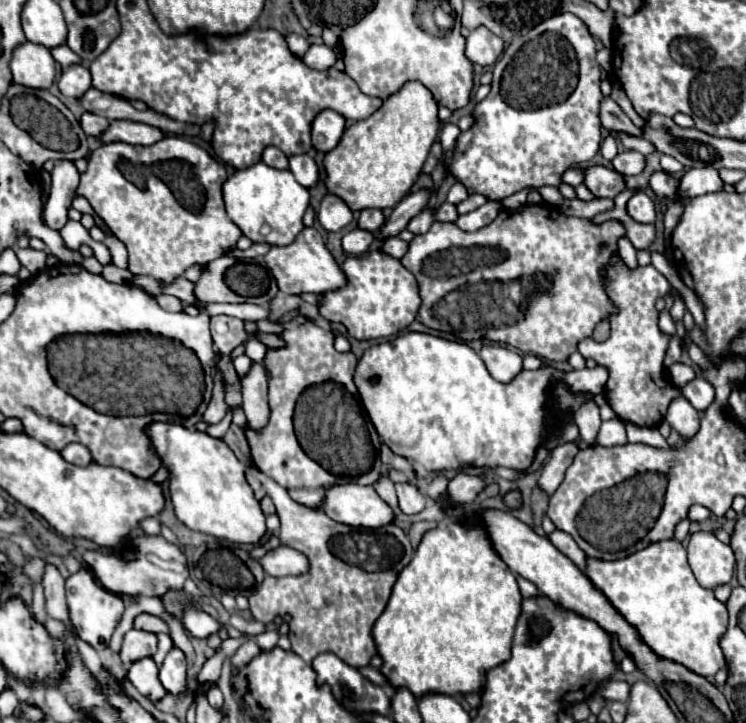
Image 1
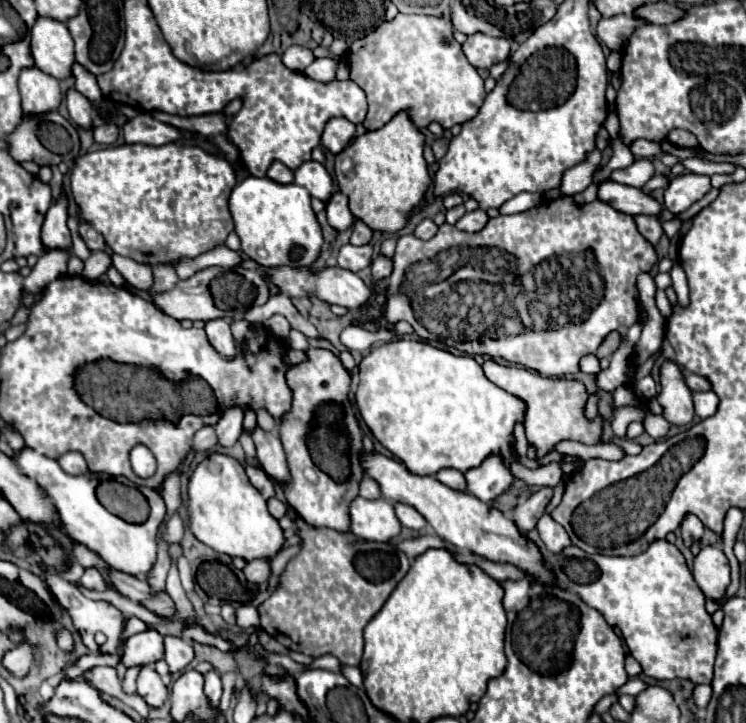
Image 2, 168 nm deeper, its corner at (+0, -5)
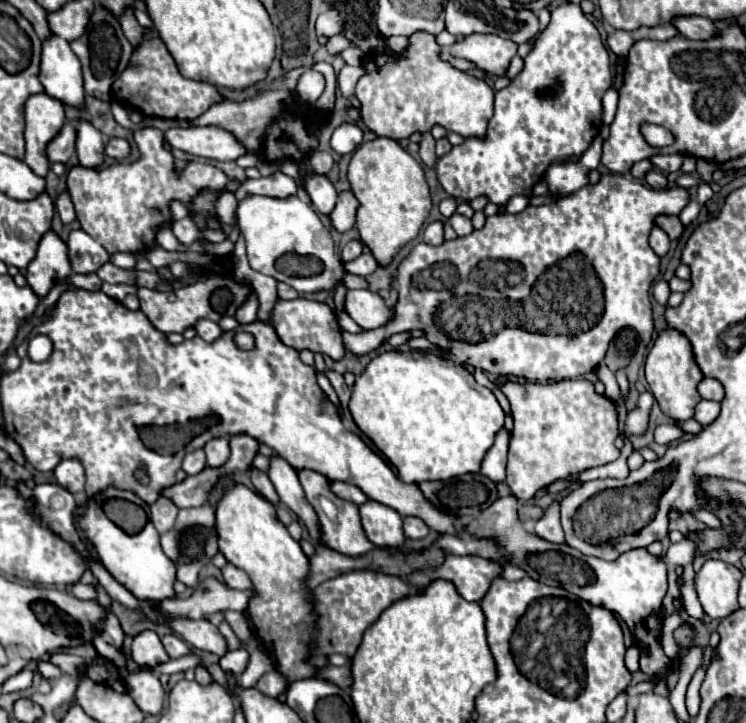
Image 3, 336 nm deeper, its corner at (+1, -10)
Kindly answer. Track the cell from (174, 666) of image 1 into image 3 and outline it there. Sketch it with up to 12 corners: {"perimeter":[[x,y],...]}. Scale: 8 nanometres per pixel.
{"perimeter":[[175,634],[163,636],[169,658],[181,658],[191,652],[187,642]]}

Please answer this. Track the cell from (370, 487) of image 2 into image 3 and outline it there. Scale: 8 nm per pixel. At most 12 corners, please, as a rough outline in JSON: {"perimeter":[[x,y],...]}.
{"perimeter":[[331,482],[339,498],[357,506],[367,502],[363,490],[347,482]]}

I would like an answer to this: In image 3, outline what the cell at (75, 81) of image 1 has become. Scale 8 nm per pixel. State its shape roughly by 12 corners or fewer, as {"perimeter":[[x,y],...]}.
{"perimeter":[[77,124],[79,164],[97,168],[103,162],[103,136],[91,124]]}

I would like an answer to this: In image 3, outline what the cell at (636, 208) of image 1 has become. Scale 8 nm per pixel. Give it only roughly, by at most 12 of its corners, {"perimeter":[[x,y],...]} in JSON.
{"perimeter":[[653,226],[649,244],[657,256],[669,250],[669,236]]}

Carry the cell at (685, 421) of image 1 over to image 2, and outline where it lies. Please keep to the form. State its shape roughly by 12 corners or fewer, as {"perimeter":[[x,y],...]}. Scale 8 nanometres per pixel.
{"perimeter":[[660,365],[658,403],[664,419],[686,425],[694,417],[682,367]]}

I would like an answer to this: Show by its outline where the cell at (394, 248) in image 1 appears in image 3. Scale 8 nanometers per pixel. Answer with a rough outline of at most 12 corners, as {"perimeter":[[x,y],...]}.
{"perimeter":[[249,194],[237,224],[251,268],[301,294],[369,288],[297,196]]}

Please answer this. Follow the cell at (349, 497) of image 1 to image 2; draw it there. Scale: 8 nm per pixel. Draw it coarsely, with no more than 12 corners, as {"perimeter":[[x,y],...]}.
{"perimeter":[[356,497],[350,531],[366,541],[400,535],[394,505]]}

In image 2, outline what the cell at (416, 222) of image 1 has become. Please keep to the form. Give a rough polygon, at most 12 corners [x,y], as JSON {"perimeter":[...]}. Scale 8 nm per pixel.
{"perimeter":[[432,219],[416,227],[414,235],[418,239],[432,239],[438,231]]}

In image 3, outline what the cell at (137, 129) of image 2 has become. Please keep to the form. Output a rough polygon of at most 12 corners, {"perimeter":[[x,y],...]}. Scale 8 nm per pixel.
{"perimeter":[[217,126],[169,128],[171,148],[213,160],[245,154]]}

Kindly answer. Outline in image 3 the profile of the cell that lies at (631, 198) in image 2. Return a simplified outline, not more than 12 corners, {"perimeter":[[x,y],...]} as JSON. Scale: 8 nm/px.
{"perimeter":[[657,216],[655,224],[669,234],[679,238],[679,216]]}

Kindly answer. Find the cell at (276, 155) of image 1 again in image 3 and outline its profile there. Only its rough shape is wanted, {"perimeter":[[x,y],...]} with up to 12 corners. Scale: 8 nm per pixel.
{"perimeter":[[277,170],[245,180],[235,194],[287,198],[297,194],[293,178]]}

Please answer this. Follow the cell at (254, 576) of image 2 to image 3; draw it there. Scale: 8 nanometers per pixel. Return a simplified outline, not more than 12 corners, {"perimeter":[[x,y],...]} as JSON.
{"perimeter":[[233,564],[223,568],[223,578],[229,588],[249,590],[251,578]]}

